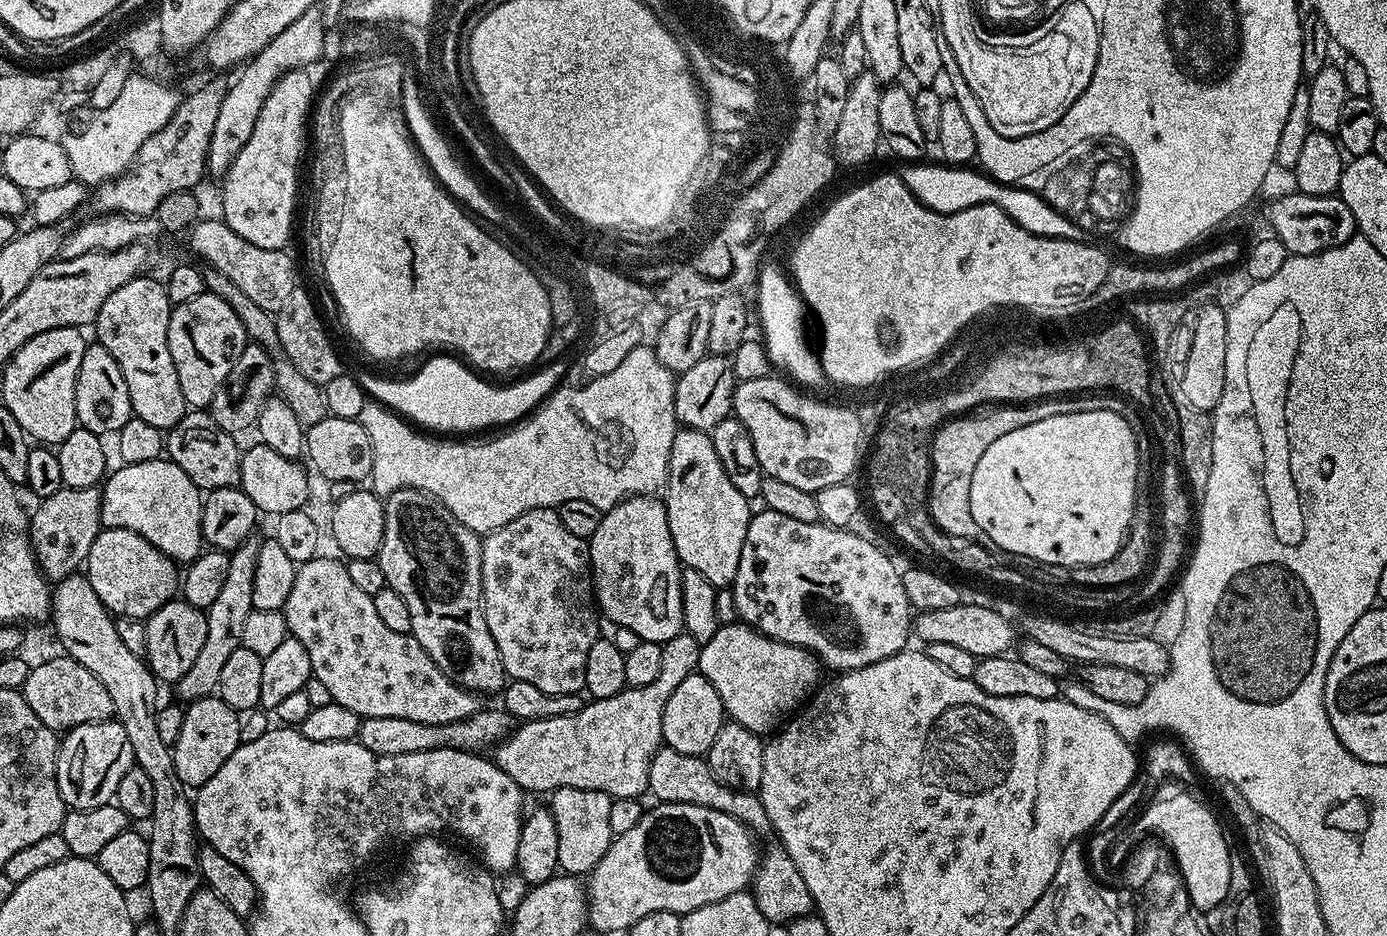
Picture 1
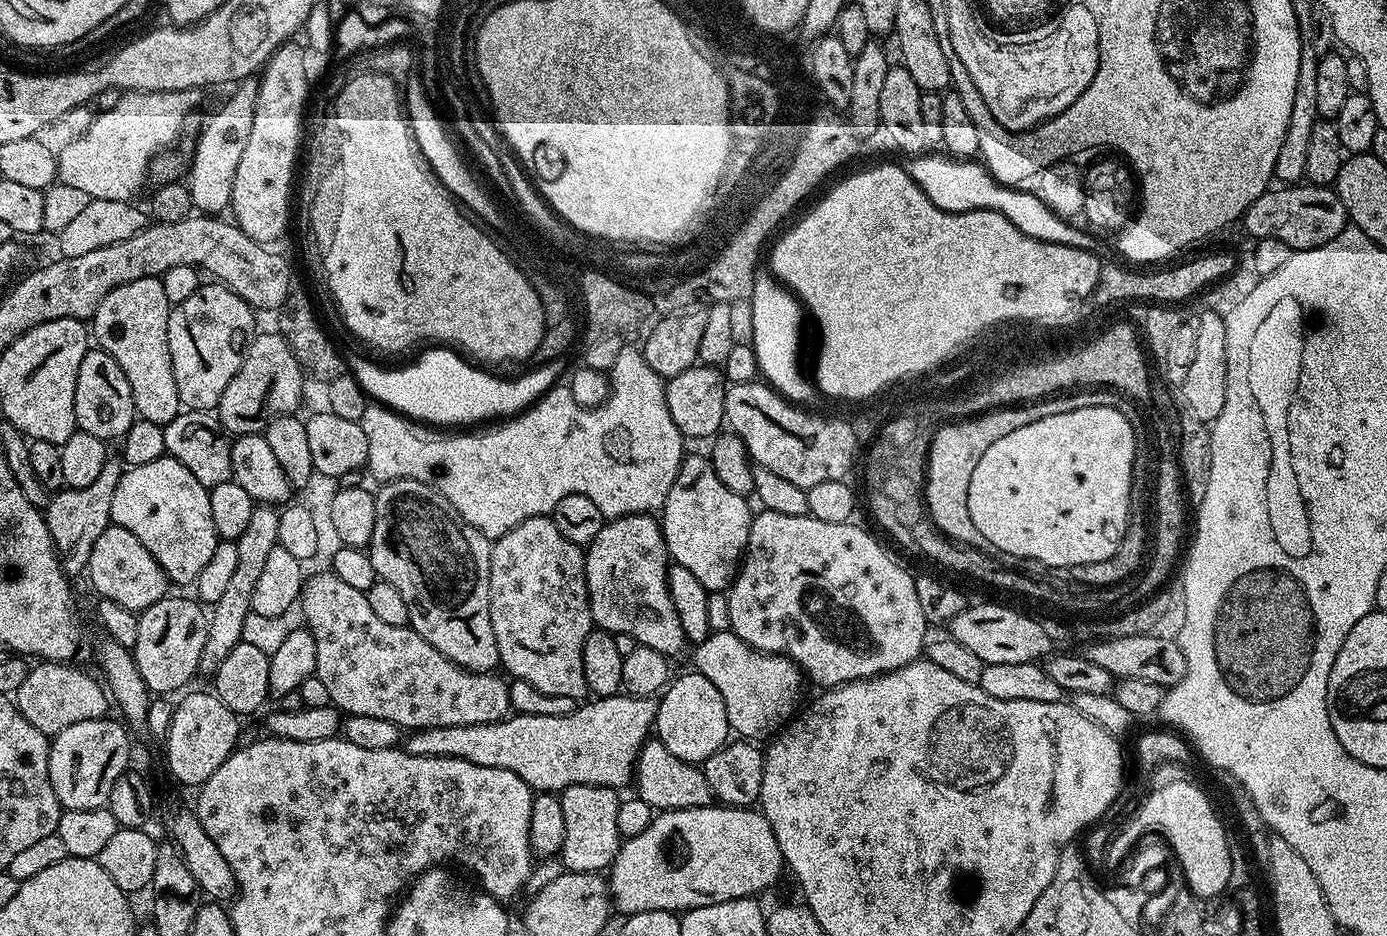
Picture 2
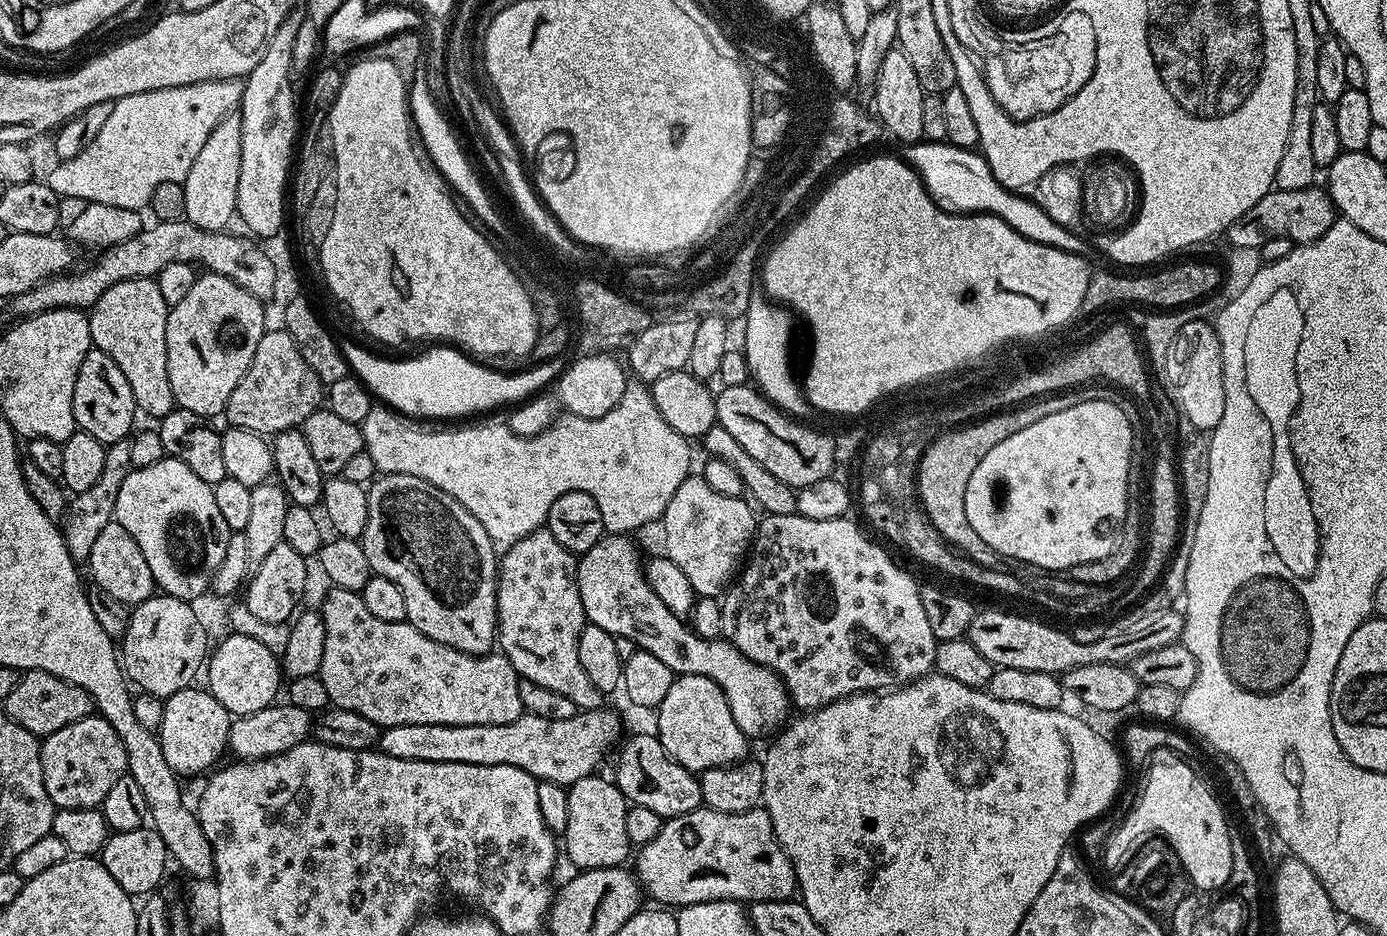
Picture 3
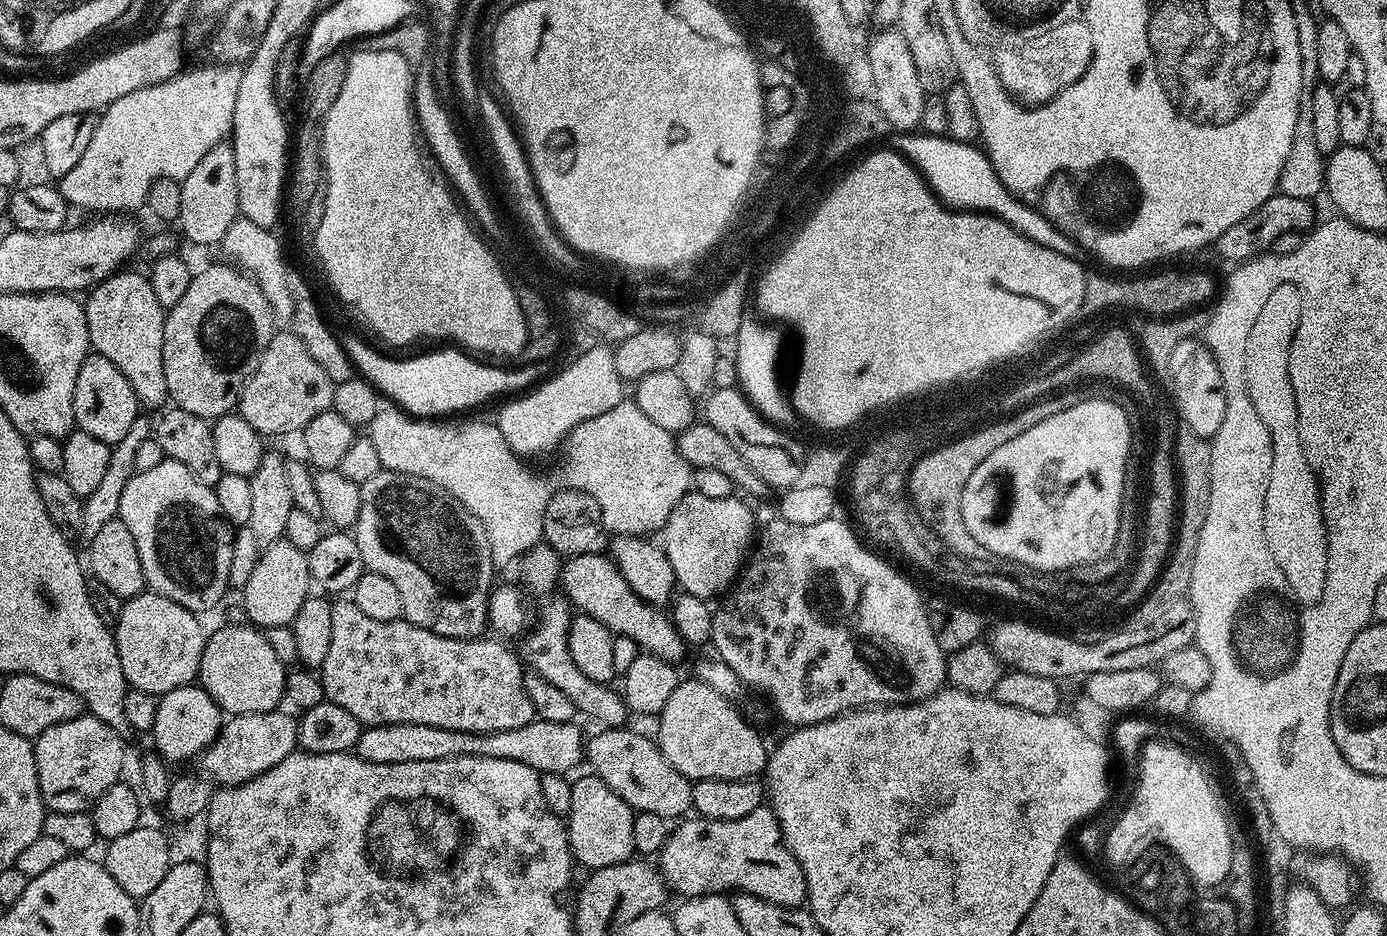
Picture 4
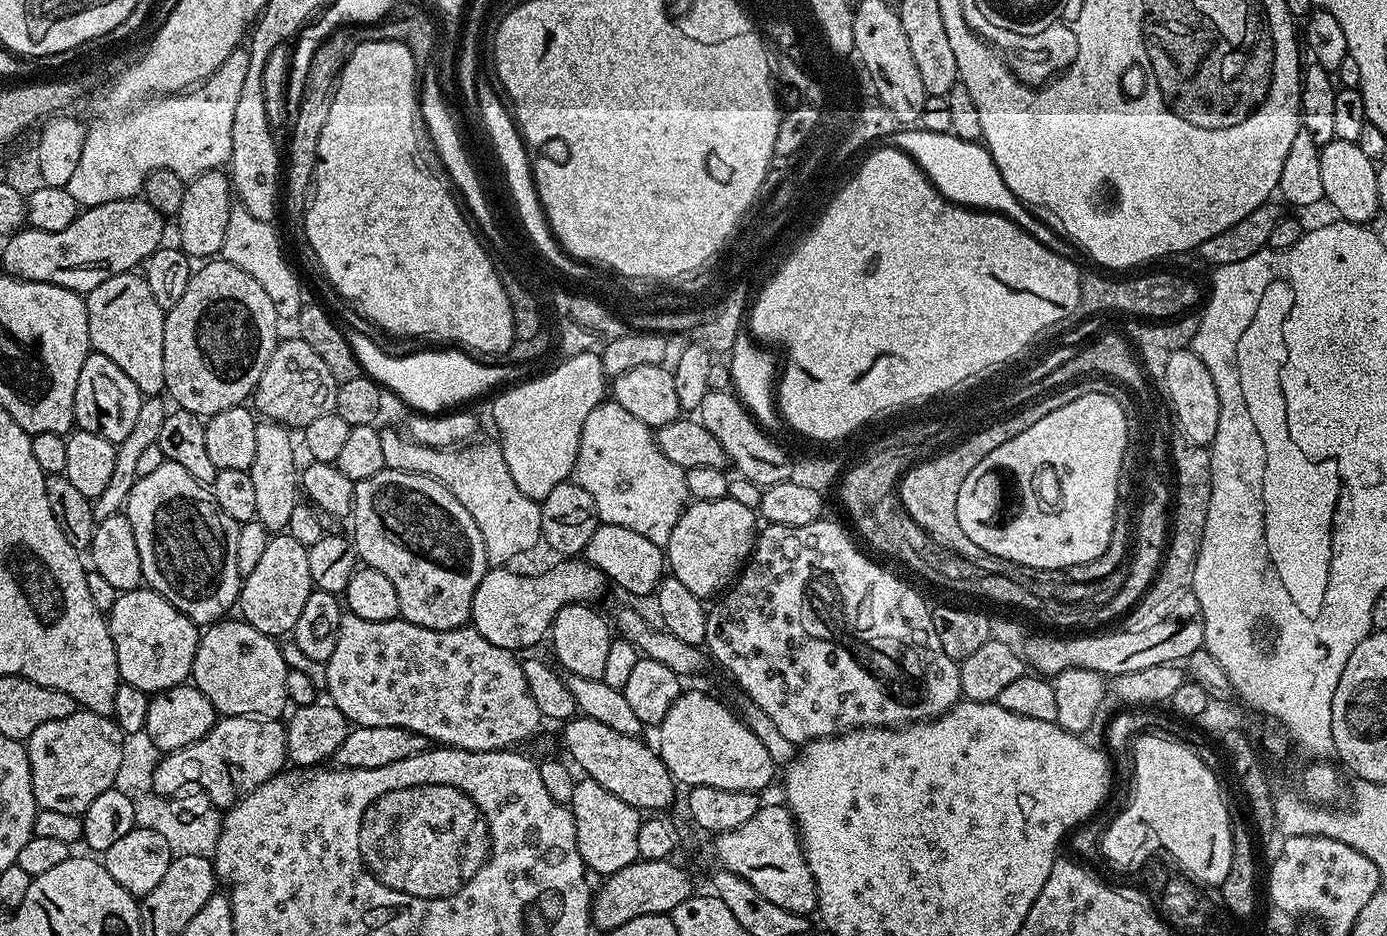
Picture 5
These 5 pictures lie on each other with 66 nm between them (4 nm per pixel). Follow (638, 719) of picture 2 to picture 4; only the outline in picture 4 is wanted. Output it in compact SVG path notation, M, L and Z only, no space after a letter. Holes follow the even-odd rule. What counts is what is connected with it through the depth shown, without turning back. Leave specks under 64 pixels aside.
M533 718L518 730L502 732L463 732L442 730L438 726L422 726L418 722L374 724L365 727L356 743L355 755L366 762L438 762L442 758L459 756L485 756L506 758L510 762L522 762L541 774L546 772L571 773L576 763L581 763L586 752L586 740L576 729L575 723L546 722Z

